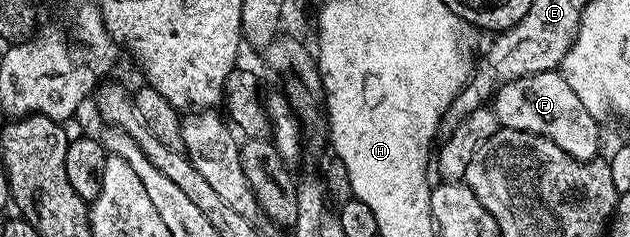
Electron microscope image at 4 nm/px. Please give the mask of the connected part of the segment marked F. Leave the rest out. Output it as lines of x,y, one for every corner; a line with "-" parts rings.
559,70
536,72
522,76
521,79
501,82
495,88
490,106
496,113
496,121
500,127
544,135
575,159
595,159
601,154
601,124
586,109
586,105
582,105
582,101

